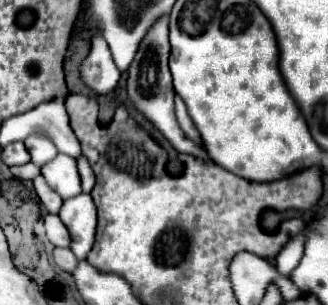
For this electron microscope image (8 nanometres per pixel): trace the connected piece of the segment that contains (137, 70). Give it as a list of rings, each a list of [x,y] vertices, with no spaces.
[[[168,16],[160,18],[150,34],[146,34],[144,42],[140,44],[140,50],[132,62],[132,66],[128,68],[128,84],[126,84],[126,90],[128,90],[128,96],[132,100],[132,104],[164,134],[164,138],[178,150],[178,152],[184,152],[184,154],[192,154],[194,158],[200,158],[200,160],[210,160],[208,158],[208,152],[194,144],[192,140],[186,138],[186,134],[180,130],[178,122],[176,122],[176,116],[174,116],[174,86],[172,86],[172,76],[170,76],[170,70],[168,70],[168,56],[170,56],[170,44],[168,44]]]

